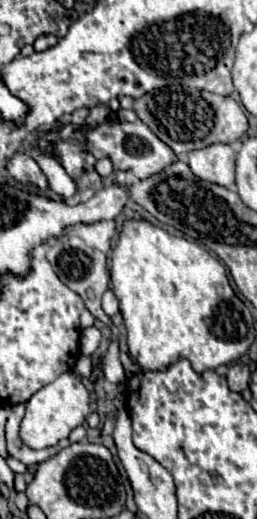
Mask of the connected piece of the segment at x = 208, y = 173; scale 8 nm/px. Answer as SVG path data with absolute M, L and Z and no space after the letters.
M210 144L206 148L188 152L186 158L188 158L188 166L198 178L226 188L234 184L236 154L230 144Z

